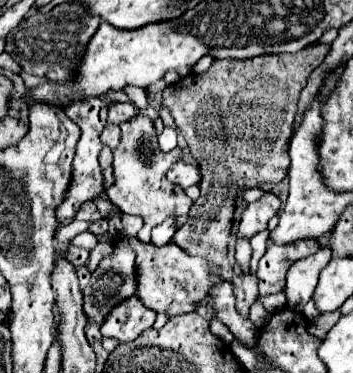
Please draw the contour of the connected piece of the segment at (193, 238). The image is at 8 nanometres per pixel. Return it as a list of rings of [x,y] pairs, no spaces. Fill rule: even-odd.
[[[317,42],[313,46],[303,48],[297,54],[263,54],[255,58],[245,60],[213,60],[211,68],[203,74],[189,74],[181,78],[179,82],[171,84],[163,92],[163,104],[171,110],[177,128],[181,130],[183,138],[187,140],[193,158],[199,164],[201,172],[201,196],[193,202],[189,220],[179,228],[173,236],[173,242],[183,248],[191,256],[201,256],[211,264],[211,274],[219,276],[221,280],[227,280],[235,288],[237,298],[237,310],[241,316],[249,316],[249,308],[257,298],[257,276],[249,274],[237,276],[233,272],[231,262],[227,262],[227,238],[231,230],[231,218],[233,218],[233,204],[237,194],[243,190],[245,182],[257,180],[257,182],[281,182],[289,172],[289,138],[291,138],[291,124],[297,114],[297,100],[299,92],[303,90],[307,76],[321,64],[321,60],[327,56],[329,44]]]

